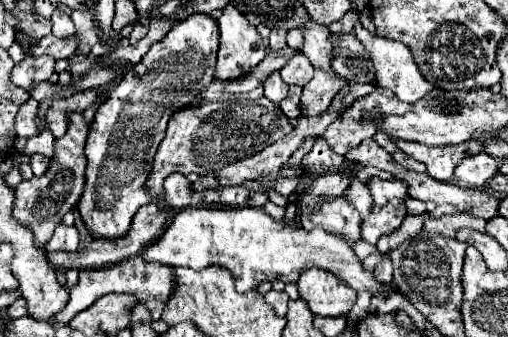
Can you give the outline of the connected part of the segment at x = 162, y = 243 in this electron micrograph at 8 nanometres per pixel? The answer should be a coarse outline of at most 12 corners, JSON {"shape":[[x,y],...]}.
{"shape":[[183,208],[147,262],[231,270],[237,292],[323,268],[391,292],[349,244],[261,208]]}

